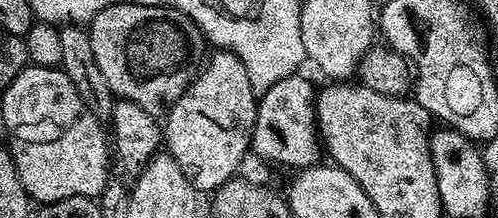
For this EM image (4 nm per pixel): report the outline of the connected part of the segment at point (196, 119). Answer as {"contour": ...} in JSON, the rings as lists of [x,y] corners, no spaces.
{"contour":[[[225,50],[215,51],[188,90],[170,105],[164,116],[164,148],[176,158],[176,166],[184,170],[184,178],[195,192],[213,194],[224,182],[235,179],[234,171],[250,152],[257,109],[256,93],[244,62]]]}

